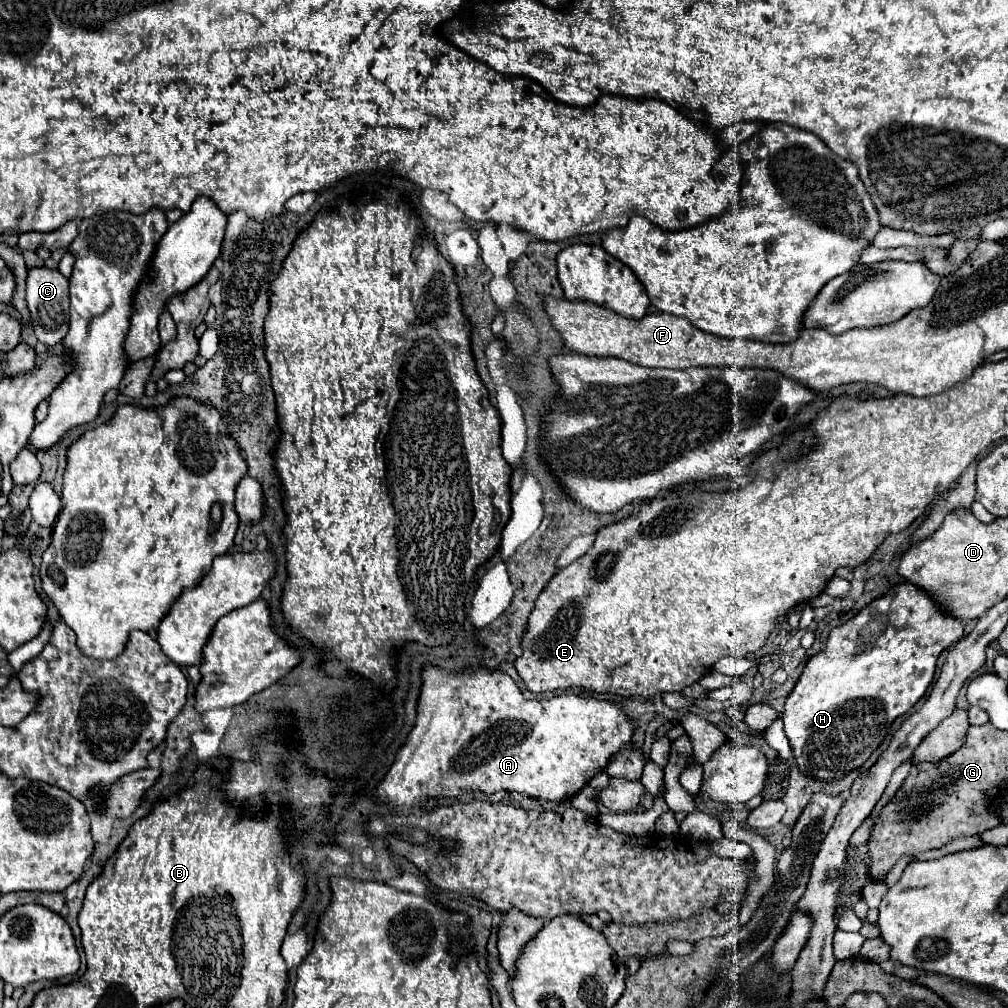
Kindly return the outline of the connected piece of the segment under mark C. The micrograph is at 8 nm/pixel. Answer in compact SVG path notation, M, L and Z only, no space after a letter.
M45 266L29 268L27 276L27 306L31 312L33 328L39 340L47 346L59 344L69 330L69 280L59 272Z

